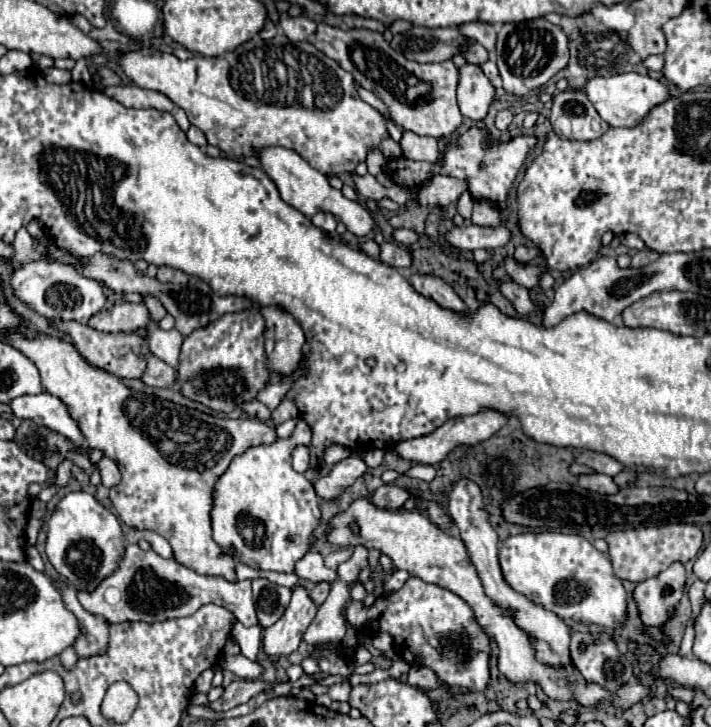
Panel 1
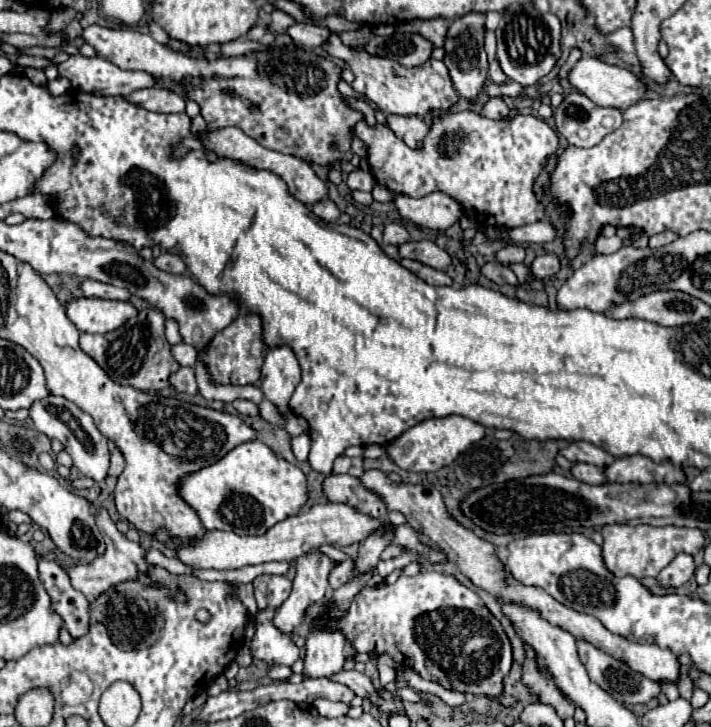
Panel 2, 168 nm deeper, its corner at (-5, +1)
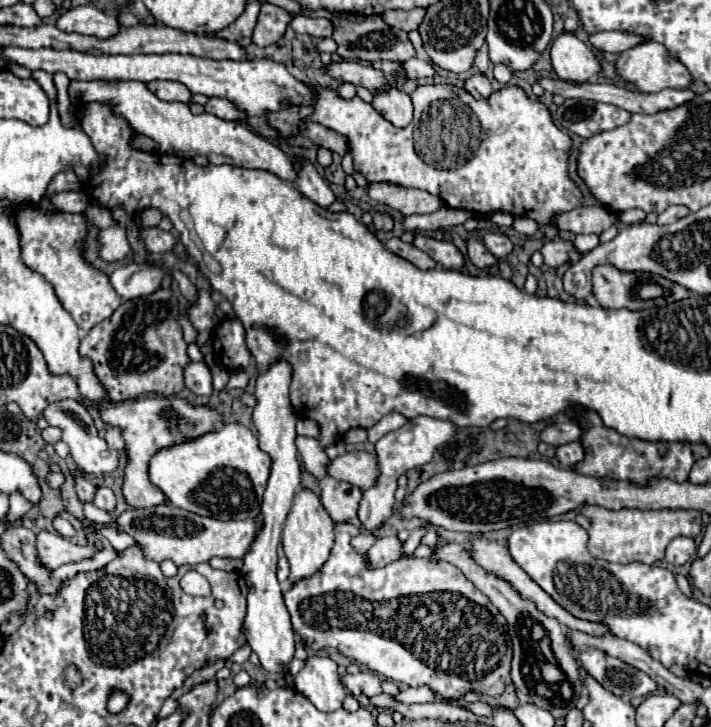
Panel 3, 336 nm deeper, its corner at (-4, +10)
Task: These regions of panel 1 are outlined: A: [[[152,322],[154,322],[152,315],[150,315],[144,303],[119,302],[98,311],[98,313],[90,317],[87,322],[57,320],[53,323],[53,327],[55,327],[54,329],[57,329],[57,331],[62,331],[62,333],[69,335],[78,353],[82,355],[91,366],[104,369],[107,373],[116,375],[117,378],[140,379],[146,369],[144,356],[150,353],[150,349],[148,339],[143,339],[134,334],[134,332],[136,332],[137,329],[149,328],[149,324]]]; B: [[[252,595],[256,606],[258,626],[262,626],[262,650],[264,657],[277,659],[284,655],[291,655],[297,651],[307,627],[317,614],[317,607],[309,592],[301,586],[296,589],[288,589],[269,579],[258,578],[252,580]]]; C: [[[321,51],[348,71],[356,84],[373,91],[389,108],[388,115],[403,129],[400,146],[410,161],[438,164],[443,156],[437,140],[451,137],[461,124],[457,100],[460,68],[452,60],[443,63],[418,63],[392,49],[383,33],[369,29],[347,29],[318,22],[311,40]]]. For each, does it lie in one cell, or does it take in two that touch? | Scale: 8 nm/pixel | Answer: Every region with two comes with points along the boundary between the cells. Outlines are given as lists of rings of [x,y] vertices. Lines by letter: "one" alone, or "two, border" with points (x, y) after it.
A: two, border (85, 322), (103, 332), (133, 332)
B: two, border (292, 590), (290, 600), (281, 616), (263, 629)
C: two, border (404, 131), (408, 130), (420, 135), (432, 136), (436, 140)

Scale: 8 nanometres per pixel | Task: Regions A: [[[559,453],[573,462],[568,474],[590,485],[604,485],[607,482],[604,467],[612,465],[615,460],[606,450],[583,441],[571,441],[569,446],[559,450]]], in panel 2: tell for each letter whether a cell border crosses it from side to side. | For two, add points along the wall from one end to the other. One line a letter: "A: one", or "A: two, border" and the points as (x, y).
A: two, border (573, 463), (577, 460), (603, 467)

